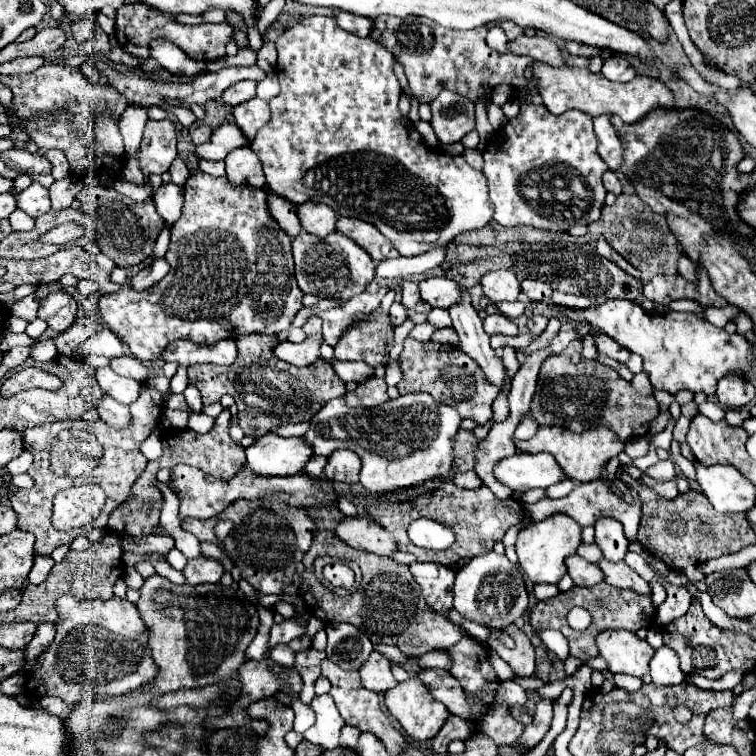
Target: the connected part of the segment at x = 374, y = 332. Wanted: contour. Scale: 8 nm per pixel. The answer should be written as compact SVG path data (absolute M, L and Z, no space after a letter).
M377 309L367 321L353 325L335 345L339 361L363 361L371 367L385 365L393 347L393 327L389 313Z

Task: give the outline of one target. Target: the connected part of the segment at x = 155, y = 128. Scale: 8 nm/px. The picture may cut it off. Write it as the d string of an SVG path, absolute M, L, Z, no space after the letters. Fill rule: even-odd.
M169 119L148 120L141 142L141 171L145 175L165 173L173 159L177 157L175 149L175 127Z

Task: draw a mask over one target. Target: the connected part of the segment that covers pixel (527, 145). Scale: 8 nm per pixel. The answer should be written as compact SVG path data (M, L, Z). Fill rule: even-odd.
M525 89L519 93L519 115L495 131L483 151L483 173L489 181L489 197L495 203L493 219L503 227L531 225L545 231L569 231L571 225L597 221L607 195L601 183L607 167L597 153L593 117L581 111L553 115L547 107L533 105L529 97Z

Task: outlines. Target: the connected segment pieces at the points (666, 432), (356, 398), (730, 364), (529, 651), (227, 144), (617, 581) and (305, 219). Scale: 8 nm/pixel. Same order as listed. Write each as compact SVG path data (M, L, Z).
M670 418L666 428L653 438L652 442L655 448L670 449L675 424L676 422Z
M371 377L365 383L361 383L353 393L345 395L345 401L349 407L381 407L389 399L387 395L387 385L385 379L381 377Z
M609 299L599 307L567 311L567 317L573 323L587 321L595 325L601 333L617 339L623 347L629 347L631 353L641 355L643 371L649 373L651 385L655 389L665 389L673 395L681 389L713 395L721 377L747 377L751 363L755 361L755 347L743 335L729 335L725 329L711 325L707 319L695 313L645 313L641 305L633 301Z
M509 627L505 631L515 639L515 649L507 649L501 643L497 643L495 639L489 639L489 645L499 653L499 657L503 661L507 661L511 665L515 675L533 677L533 673L535 673L535 651L533 651L531 641L517 627Z
M223 123L221 127L217 127L211 135L211 139L203 145L195 147L195 157L197 159L213 159L213 161L221 161L225 159L225 155L235 149L247 145L245 135L241 135L241 129L235 123Z
M601 559L599 567L601 567L603 575L605 575L605 583L611 583L613 587L633 589L633 591L639 591L639 593L649 593L649 589L651 589L649 583L643 581L625 561L613 563L613 561Z
M315 201L299 205L297 215L301 219L303 229L317 237L327 237L329 233L333 233L337 219L339 219L339 215L331 207L315 203Z

